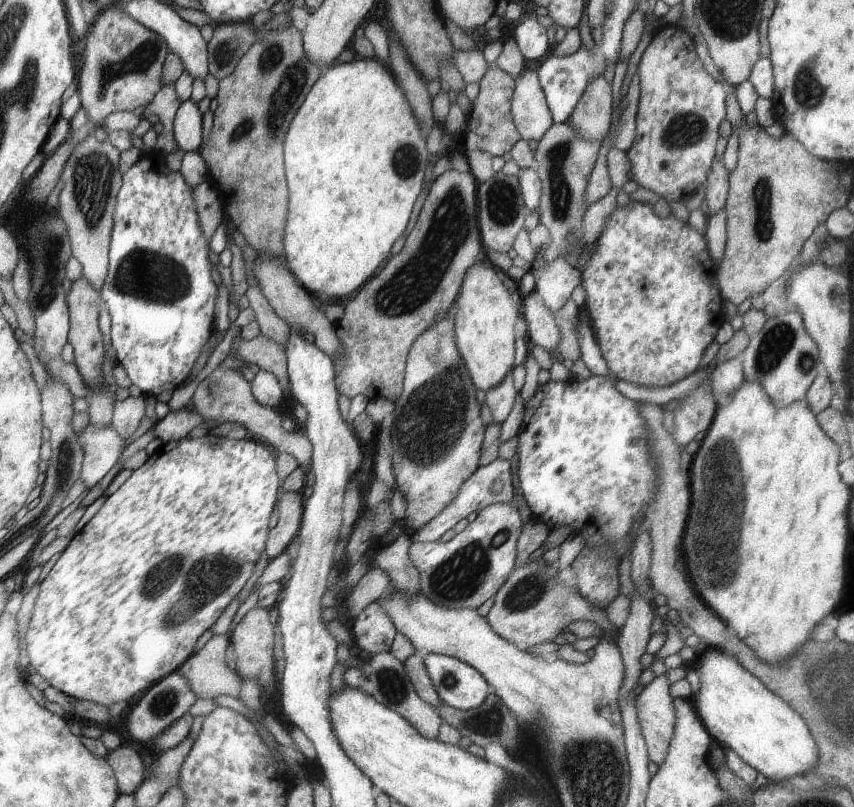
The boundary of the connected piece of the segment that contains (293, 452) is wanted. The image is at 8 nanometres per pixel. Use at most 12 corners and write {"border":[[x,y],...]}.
{"border":[[218,366],[191,400],[214,424],[242,424],[308,477],[313,444],[257,402],[239,367]]}

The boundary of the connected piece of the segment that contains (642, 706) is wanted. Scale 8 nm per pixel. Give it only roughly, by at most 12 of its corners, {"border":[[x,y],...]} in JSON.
{"border":[[668,671],[635,700],[647,745],[658,767],[677,726]]}

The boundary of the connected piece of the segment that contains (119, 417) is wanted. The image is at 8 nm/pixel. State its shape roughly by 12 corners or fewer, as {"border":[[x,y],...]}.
{"border":[[146,395],[115,402],[113,428],[122,439],[144,416]]}

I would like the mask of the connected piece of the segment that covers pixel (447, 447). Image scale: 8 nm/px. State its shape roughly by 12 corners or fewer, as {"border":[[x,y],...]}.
{"border":[[455,301],[406,356],[391,458],[410,535],[480,466]]}

